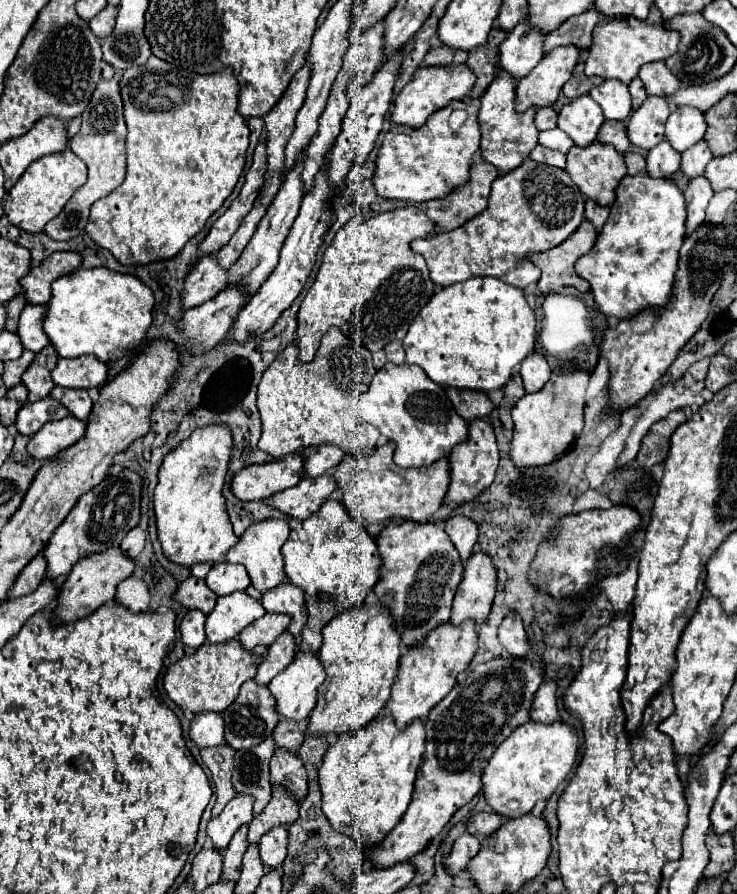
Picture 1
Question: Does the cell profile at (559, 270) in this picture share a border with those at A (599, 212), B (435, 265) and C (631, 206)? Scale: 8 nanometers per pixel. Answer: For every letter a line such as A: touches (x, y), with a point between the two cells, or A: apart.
A: touches (591, 224)
B: touches (549, 249)
C: touches (580, 257)

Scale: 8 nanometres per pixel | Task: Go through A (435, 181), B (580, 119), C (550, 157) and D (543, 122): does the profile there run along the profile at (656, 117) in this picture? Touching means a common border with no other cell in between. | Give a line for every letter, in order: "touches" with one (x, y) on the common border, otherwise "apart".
A: apart
B: apart
C: apart
D: apart

